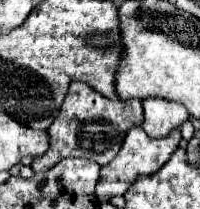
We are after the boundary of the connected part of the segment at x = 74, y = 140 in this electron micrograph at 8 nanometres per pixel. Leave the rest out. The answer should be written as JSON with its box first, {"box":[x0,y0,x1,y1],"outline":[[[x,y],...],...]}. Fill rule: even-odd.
{"box":[31,82,143,172],"outline":[[[73,82],[69,86],[65,100],[63,100],[59,116],[55,118],[55,124],[49,128],[51,146],[43,156],[33,160],[31,168],[33,168],[33,172],[45,172],[69,156],[87,158],[87,160],[93,160],[101,166],[109,164],[117,156],[129,128],[141,126],[141,124],[143,124],[141,100],[113,102],[113,100],[105,98],[103,94],[95,92],[93,88],[89,88],[87,84]]]}

